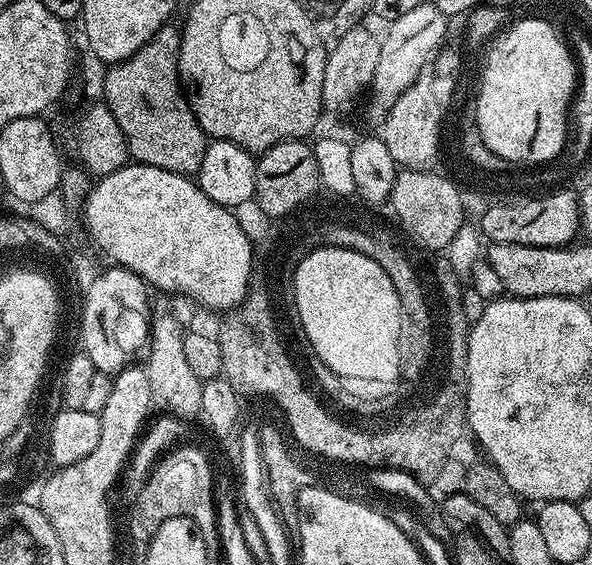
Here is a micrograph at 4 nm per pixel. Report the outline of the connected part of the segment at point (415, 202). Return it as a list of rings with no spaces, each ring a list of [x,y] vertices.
[[[398,170],[391,196],[392,214],[397,222],[412,227],[420,235],[423,247],[433,253],[444,252],[451,245],[455,233],[459,232],[459,227],[467,221],[460,189],[451,180],[437,174],[436,170]]]

